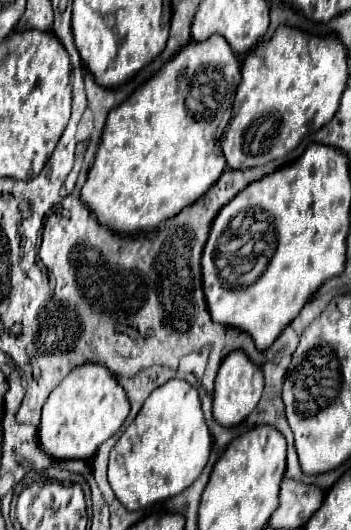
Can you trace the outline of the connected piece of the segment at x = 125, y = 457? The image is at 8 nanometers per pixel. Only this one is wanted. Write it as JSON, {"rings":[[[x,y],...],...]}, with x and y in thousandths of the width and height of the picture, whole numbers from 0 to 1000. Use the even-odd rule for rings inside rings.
{"rings":[[[479,717],[422,747],[387,792],[319,845],[308,909],[365,962],[416,958],[536,921],[587,879],[598,842],[604,823],[575,781],[564,736],[530,717]]]}

